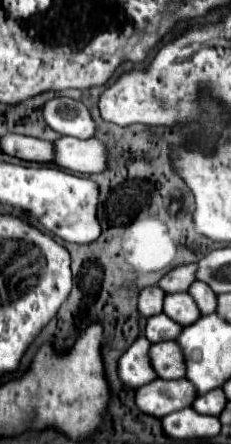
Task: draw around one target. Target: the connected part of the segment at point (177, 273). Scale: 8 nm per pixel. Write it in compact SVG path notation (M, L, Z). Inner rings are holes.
M196 263L190 265L180 265L172 269L168 275L164 275L158 283L166 293L178 293L178 291L188 291L188 287L196 281Z

